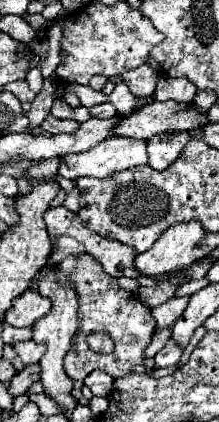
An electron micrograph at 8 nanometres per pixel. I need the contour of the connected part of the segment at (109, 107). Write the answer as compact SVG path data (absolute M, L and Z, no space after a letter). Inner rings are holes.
M102 103L96 107L90 107L90 113L92 113L92 117L98 117L98 119L108 119L108 117L118 115L118 111L112 103Z

